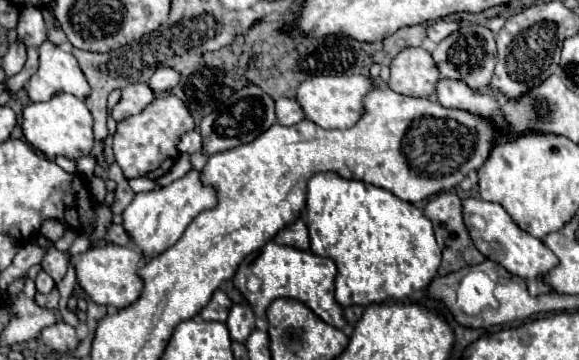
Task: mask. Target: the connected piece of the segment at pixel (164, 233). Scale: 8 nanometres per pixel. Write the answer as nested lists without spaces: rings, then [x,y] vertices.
[[[192,169],[188,175],[184,175],[182,179],[174,181],[168,187],[148,191],[148,193],[136,193],[132,203],[122,213],[122,219],[124,219],[122,225],[128,231],[132,243],[136,243],[140,247],[144,259],[150,259],[150,257],[156,257],[156,255],[164,253],[166,249],[170,249],[182,237],[182,233],[190,225],[190,221],[200,211],[212,209],[214,205],[216,205],[214,189],[202,185],[200,173]]]

